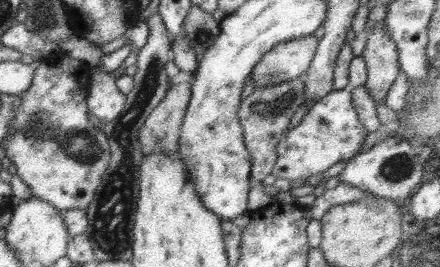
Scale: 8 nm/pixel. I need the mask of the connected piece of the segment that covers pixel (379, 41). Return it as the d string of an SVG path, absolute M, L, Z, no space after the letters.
M384 20L376 23L361 57L367 66L367 81L363 84L375 103L385 103L386 95L400 72L398 49L386 33Z

